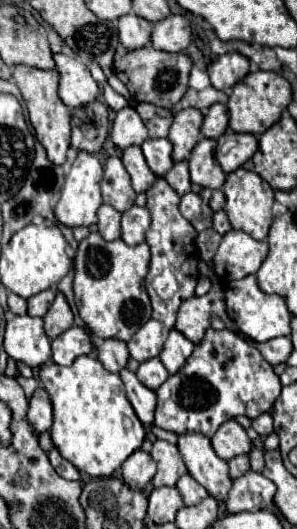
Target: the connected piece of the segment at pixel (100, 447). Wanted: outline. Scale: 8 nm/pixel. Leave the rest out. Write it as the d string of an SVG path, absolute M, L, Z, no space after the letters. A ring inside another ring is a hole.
M95 355L77 357L69 367L47 363L41 367L41 381L53 403L51 439L79 471L109 477L133 451L141 449L145 427L125 395L123 381L117 373L109 373Z

